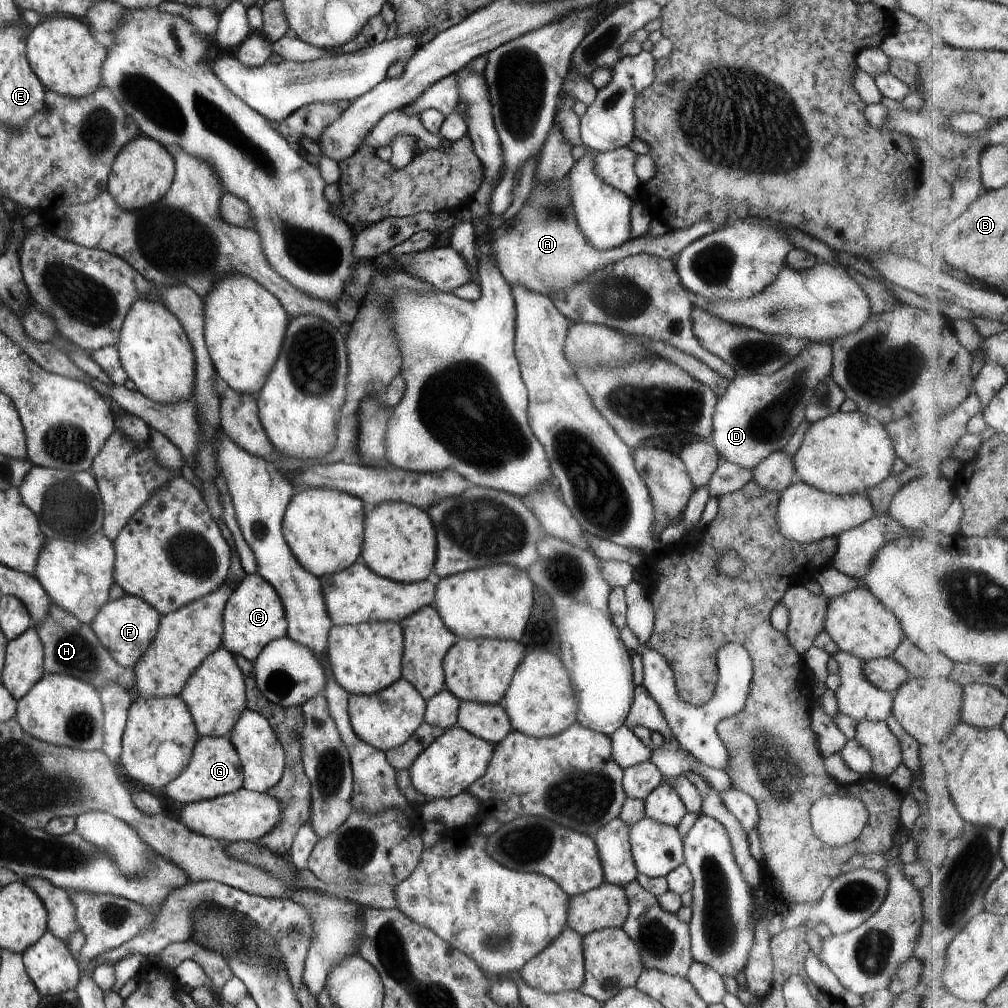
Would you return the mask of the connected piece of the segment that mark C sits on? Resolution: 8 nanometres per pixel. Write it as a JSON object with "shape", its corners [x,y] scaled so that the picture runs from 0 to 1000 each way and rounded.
{"shape":[[[244,569],[222,602],[220,642],[252,657],[268,637],[285,631],[285,621],[282,601],[272,582],[258,570]]]}

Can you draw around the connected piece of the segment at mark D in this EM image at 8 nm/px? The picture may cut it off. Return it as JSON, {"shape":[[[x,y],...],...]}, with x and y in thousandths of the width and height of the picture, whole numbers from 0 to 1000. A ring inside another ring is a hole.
{"shape":[[[802,339],[786,359],[766,371],[726,374],[720,389],[711,395],[706,415],[708,429],[703,437],[710,442],[713,452],[730,462],[748,464],[766,448],[776,446],[798,418],[810,381],[825,371],[825,351],[823,340]]]}

